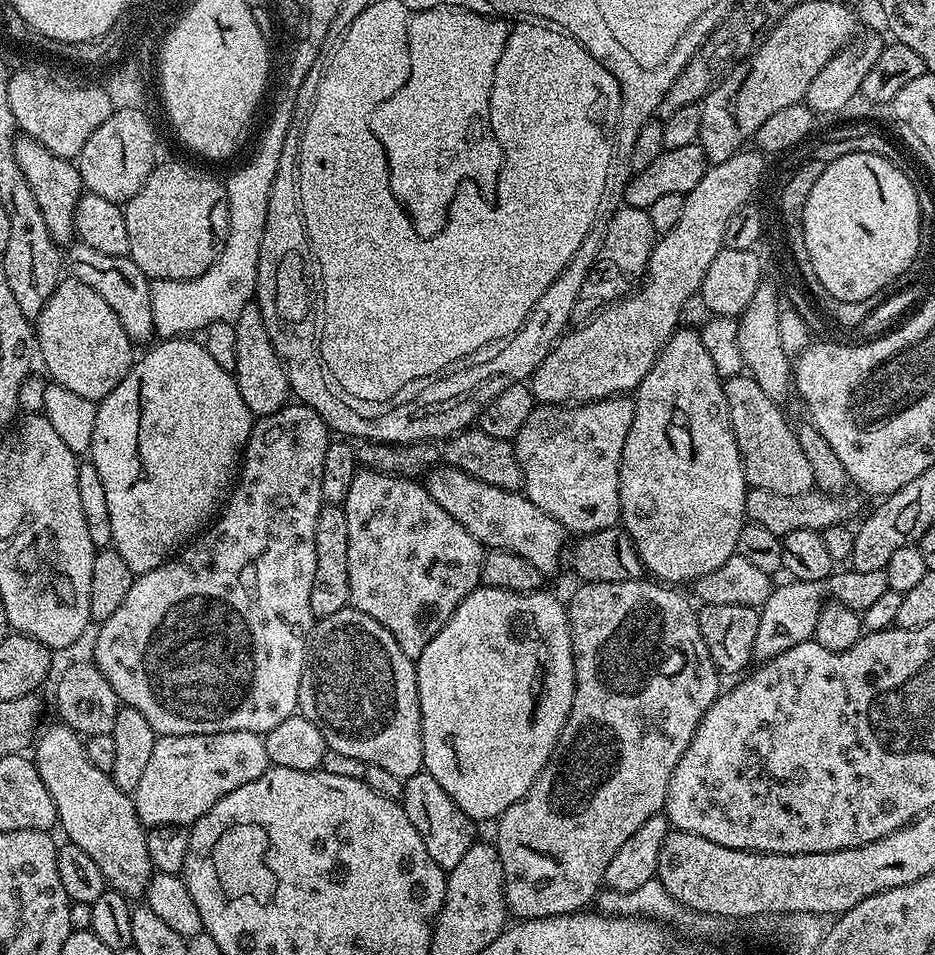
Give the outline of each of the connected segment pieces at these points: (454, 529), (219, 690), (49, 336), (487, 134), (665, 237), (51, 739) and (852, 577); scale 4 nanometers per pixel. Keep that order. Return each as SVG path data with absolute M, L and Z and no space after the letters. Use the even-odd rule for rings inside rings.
M360 468L350 482L350 494L343 505L350 542L346 562L350 574L350 604L362 614L370 614L398 642L402 654L418 658L422 650L442 630L456 607L480 584L480 567L485 549L434 498L423 483L403 476L391 476Z
M289 402L274 414L259 417L252 425L248 445L244 447L242 463L238 469L238 479L235 481L222 511L213 519L207 531L197 535L183 551L165 560L163 564L159 564L154 570L137 575L130 586L130 594L126 594L126 602L122 602L122 606L118 606L118 610L114 610L114 614L110 614L110 618L99 625L100 633L96 636L96 657L94 657L96 667L100 668L106 682L110 682L110 686L114 686L121 705L138 710L138 714L144 715L146 722L150 722L150 726L157 736L193 736L194 734L218 734L219 732L255 732L263 734L274 730L274 726L278 726L278 722L286 722L286 718L297 715L298 686L302 682L302 674L304 673L304 665L308 655L308 634L311 632L314 623L314 617L310 610L310 586L314 584L314 562L316 561L316 555L314 554L314 522L318 522L318 514L324 499L322 494L322 461L326 458L326 446L329 443L330 429L328 425L324 423L323 418L313 408L305 404Z
M64 278L56 285L46 306L42 306L40 315L35 317L34 340L38 345L39 359L40 356L44 359L43 371L55 383L62 385L66 390L74 390L74 394L82 394L82 398L87 400L97 402L105 400L114 390L114 386L118 386L118 382L126 378L134 363L134 355L132 356L134 344L128 339L126 330L122 330L118 314L114 314L114 310L106 306L106 298L102 298L98 290L90 290L90 286L86 286L86 282L81 280Z
M463 3L456 4L436 4L433 8L424 8L421 12L413 11L408 18L408 57L410 66L408 67L408 77L406 82L400 85L398 91L390 94L372 111L372 133L374 138L382 146L382 150L388 159L388 173L390 174L391 183L394 184L394 193L400 196L400 202L404 204L407 211L412 212L410 215L414 219L413 230L419 237L424 239L436 237L441 234L443 227L449 220L449 206L455 194L457 186L464 180L472 180L476 183L482 196L493 201L495 199L497 182L500 179L500 167L504 161L504 155L500 149L500 144L496 140L494 130L490 126L490 90L494 82L495 67L502 55L503 47L506 46L507 36L510 24L507 19L497 18L492 14L475 12L472 8L464 7Z
M748 151L735 152L730 158L712 164L705 172L702 182L698 182L694 190L686 193L678 222L671 230L663 233L652 246L652 253L647 266L644 267L638 290L621 296L613 304L604 305L599 312L576 326L576 329L573 327L565 331L552 345L546 358L542 358L542 362L533 370L530 377L532 394L540 404L575 406L590 404L593 400L605 400L608 396L635 393L642 378L646 378L650 366L654 366L665 342L681 323L680 311L683 310L684 303L699 293L702 278L706 278L706 270L710 270L714 254L718 254L724 247L724 231L730 214L734 214L734 210L738 210L753 199L752 191L759 186L760 179L764 176L765 157L759 151Z
M55 722L48 729L39 733L35 741L36 756L34 763L42 782L46 782L46 790L50 790L50 798L56 807L56 818L59 827L64 827L67 839L74 846L79 846L81 850L86 850L90 858L102 870L105 885L113 892L121 892L123 896L129 898L143 897L148 888L150 878L154 874L150 854L146 850L146 838L148 833L145 825L140 823L133 797L129 793L123 792L115 782L112 781L109 773L98 770L90 758L86 758L84 740L72 728L67 728L63 722Z
M866 570L865 572L837 571L827 580L806 582L792 580L781 586L773 587L770 598L759 609L758 635L754 638L753 661L763 662L790 650L790 646L798 646L802 642L813 639L818 626L818 614L831 597L835 603L845 604L858 613L864 613L866 606L871 606L882 594L890 589L886 582L884 570Z

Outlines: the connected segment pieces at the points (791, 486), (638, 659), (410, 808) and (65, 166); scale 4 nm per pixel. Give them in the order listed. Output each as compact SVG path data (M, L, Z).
M747 374L723 381L728 403L728 421L736 435L738 450L749 488L774 490L774 494L806 494L814 488L814 469L799 446L795 427L784 417L784 408L776 404Z
M648 578L626 582L584 582L579 587L573 594L572 601L569 599L566 604L574 654L574 702L570 706L566 726L562 726L562 734L558 734L558 742L542 774L538 774L538 778L522 799L514 802L514 806L510 806L500 815L495 825L497 828L494 843L504 871L504 903L507 911L516 915L517 921L565 916L587 909L595 901L604 883L606 866L610 866L610 858L618 854L622 842L626 842L626 838L630 838L630 834L634 834L638 826L645 824L651 816L657 815L663 809L666 790L670 786L670 774L674 774L678 758L682 758L686 746L690 746L690 738L694 738L694 730L700 725L704 711L716 701L722 691L721 673L710 658L710 650L706 650L706 642L702 642L697 609L692 609L691 602L680 593L683 591Z
M422 770L404 781L402 807L406 818L410 818L414 830L422 834L422 842L426 842L426 854L430 854L430 858L434 858L434 862L438 862L440 868L451 870L454 866L458 866L466 850L470 850L470 846L477 843L477 825L426 771Z
M25 135L17 139L16 157L18 166L22 166L22 174L26 174L26 180L34 191L34 198L38 199L38 206L46 218L46 226L52 239L58 244L63 244L68 239L71 241L76 234L74 210L82 195L79 167L69 157L50 154L46 146Z

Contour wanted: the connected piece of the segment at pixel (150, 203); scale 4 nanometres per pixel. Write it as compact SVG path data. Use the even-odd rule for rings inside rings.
M157 163L142 190L123 205L126 230L130 233L128 255L149 280L198 278L218 258L228 233L228 194L223 183L212 176L199 176L184 164Z

